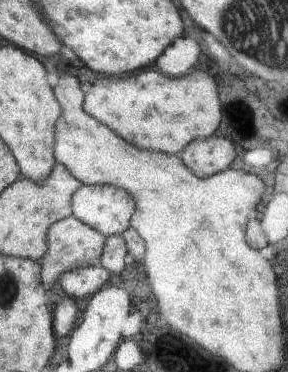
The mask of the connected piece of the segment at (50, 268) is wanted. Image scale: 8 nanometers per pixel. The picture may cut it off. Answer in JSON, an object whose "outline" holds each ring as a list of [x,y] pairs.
{"outline":[[[73,215],[54,222],[47,231],[47,252],[38,261],[43,286],[48,291],[53,284],[59,282],[59,278],[67,270],[73,270],[79,266],[100,266],[105,242],[106,237],[103,234],[99,234],[95,228],[87,226]]]}

